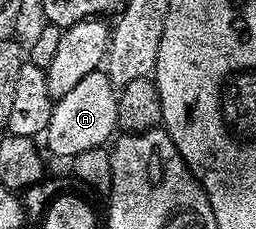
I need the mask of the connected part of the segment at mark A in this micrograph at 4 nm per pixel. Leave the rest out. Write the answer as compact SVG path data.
M101 69L86 76L66 96L53 103L50 123L44 133L49 150L66 159L76 157L90 148L104 146L117 131L117 104L119 97L108 75Z

